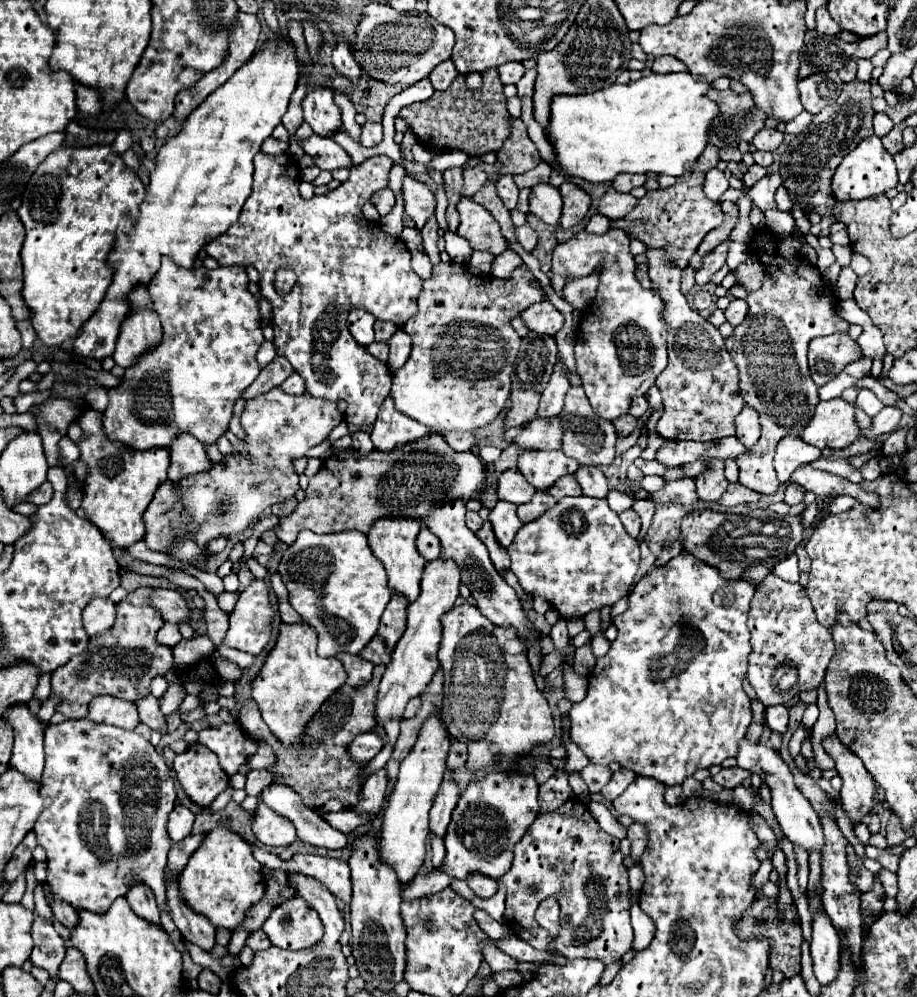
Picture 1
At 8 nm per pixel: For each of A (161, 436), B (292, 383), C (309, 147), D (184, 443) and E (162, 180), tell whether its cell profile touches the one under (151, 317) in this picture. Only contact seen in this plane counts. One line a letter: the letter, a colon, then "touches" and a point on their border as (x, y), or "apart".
A: touches (156, 345)
B: apart
C: apart
D: apart
E: touches (119, 332)

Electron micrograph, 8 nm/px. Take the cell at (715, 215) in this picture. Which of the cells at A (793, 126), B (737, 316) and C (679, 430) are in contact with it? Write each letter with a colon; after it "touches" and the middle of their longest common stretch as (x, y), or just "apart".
A: apart
B: apart
C: touches (665, 257)

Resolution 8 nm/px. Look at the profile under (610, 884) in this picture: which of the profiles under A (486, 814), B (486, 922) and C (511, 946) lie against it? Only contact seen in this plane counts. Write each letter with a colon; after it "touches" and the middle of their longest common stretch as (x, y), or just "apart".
A: touches (515, 844)
B: touches (508, 926)
C: touches (529, 944)

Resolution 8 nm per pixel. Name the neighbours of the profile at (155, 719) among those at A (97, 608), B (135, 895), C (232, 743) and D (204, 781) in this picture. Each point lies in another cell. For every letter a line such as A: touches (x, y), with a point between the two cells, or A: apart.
A: apart
B: apart
C: apart
D: apart

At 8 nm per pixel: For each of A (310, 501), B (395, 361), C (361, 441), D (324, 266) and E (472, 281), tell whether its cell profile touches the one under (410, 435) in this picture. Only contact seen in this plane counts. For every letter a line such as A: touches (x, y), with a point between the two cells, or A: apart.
A: touches (404, 445)
B: apart
C: touches (372, 441)
D: touches (379, 410)
E: touches (409, 416)

